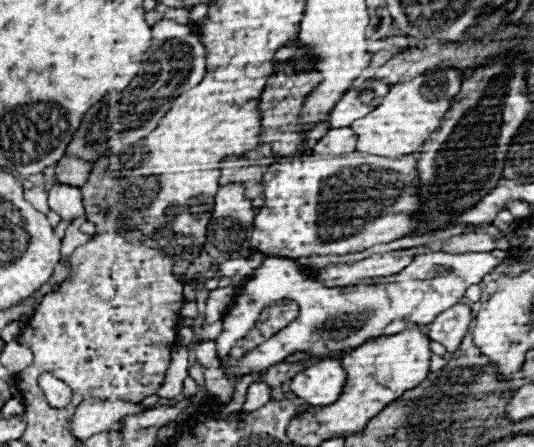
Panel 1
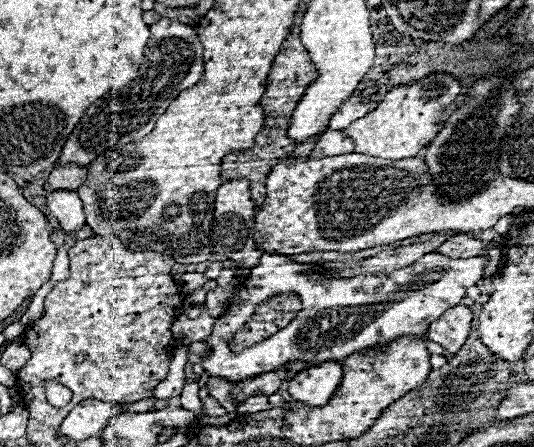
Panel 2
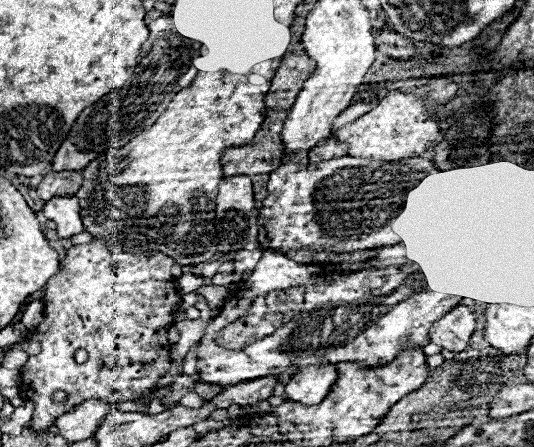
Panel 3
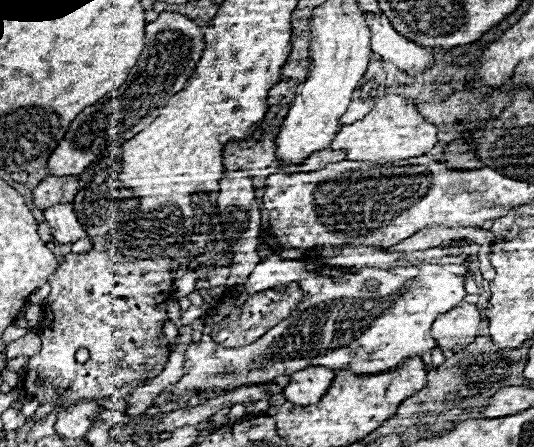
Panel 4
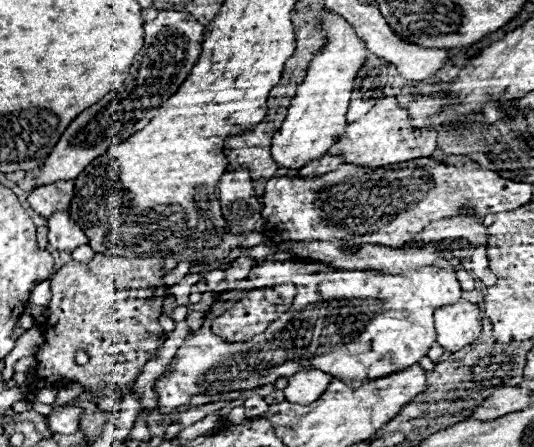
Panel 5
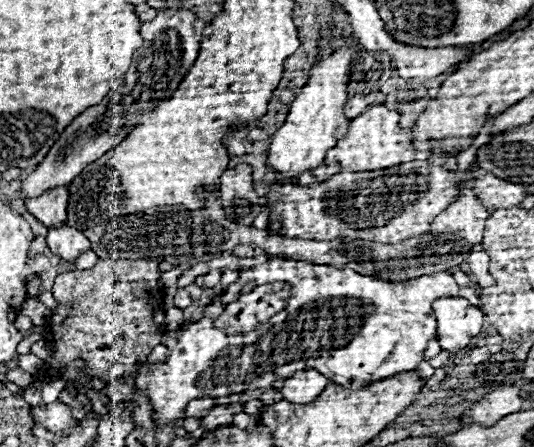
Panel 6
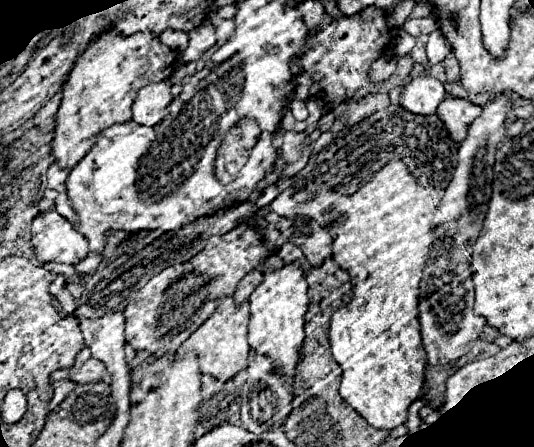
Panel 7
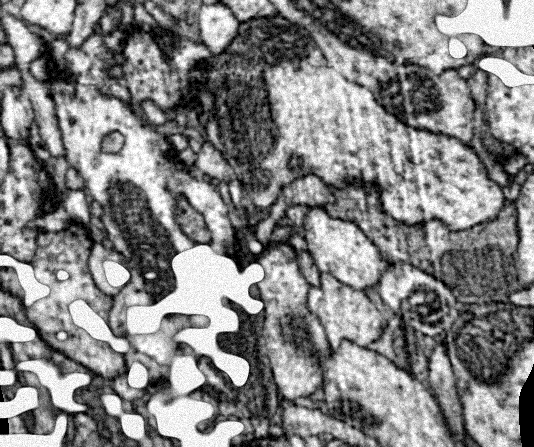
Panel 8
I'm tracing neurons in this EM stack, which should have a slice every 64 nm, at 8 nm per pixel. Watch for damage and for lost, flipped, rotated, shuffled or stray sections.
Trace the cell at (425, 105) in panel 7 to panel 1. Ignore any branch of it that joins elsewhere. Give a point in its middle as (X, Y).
(66, 200)

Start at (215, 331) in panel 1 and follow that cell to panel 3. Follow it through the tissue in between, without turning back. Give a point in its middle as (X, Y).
(191, 332)

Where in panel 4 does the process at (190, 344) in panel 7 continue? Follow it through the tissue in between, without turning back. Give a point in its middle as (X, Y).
(394, 131)

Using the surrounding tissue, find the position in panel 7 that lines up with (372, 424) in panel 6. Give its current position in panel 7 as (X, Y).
(72, 108)

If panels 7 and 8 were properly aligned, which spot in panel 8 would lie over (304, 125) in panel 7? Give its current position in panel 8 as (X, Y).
(196, 146)

